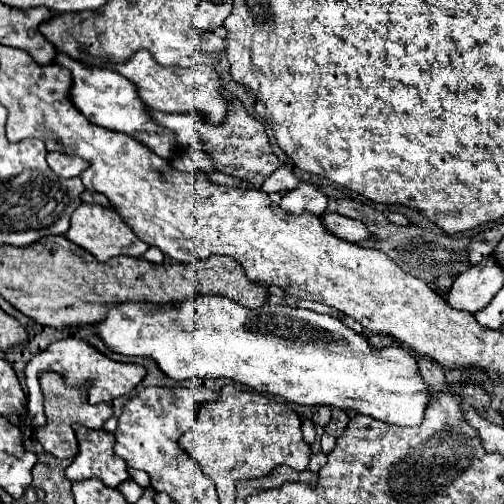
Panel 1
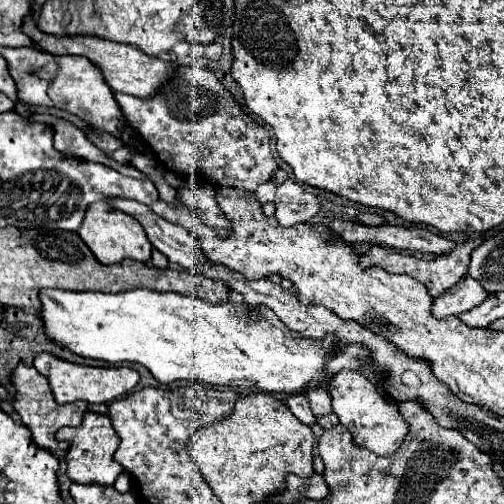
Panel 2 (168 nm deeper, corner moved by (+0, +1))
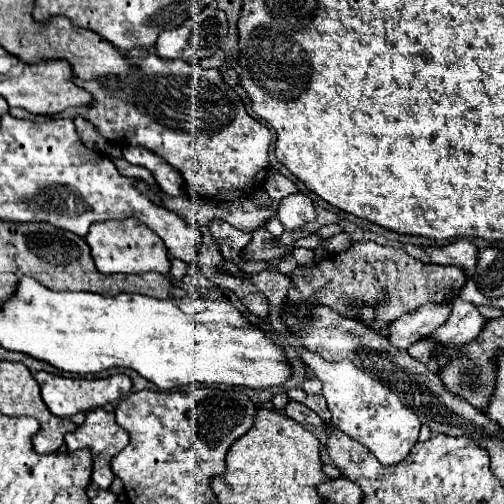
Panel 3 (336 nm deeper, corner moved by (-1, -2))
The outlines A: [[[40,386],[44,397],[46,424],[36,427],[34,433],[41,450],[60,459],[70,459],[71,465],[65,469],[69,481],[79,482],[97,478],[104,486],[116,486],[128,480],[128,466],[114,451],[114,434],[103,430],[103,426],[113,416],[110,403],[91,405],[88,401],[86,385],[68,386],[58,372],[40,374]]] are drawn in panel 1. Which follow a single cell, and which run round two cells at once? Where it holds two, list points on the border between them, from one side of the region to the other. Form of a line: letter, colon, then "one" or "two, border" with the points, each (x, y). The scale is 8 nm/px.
A: two, border (102, 429), (91, 429), (77, 422), (72, 427), (77, 441), (77, 453), (70, 459)

